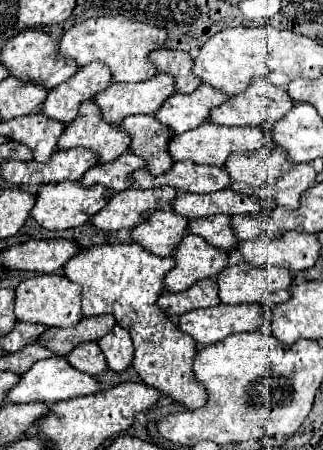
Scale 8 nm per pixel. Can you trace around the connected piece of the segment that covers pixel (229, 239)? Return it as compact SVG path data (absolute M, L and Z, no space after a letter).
M204 216L188 222L188 232L202 236L206 242L210 242L214 248L230 250L238 244L230 230L230 218L228 216Z

